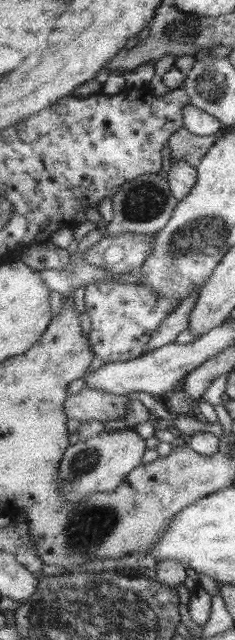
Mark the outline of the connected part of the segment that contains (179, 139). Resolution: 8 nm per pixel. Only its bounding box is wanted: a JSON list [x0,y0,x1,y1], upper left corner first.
[170,126,216,168]

